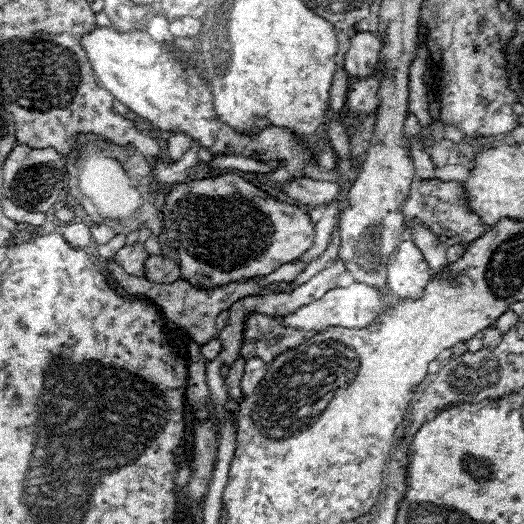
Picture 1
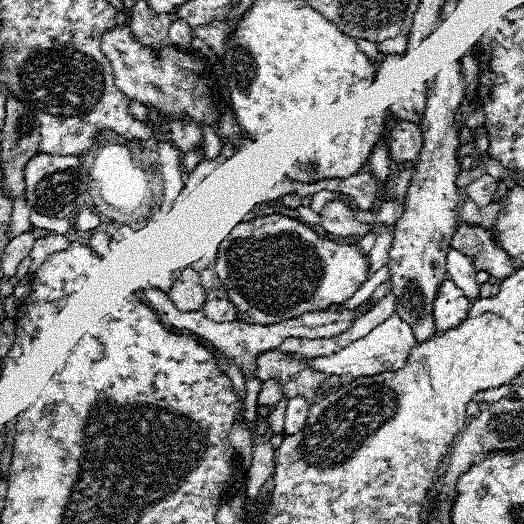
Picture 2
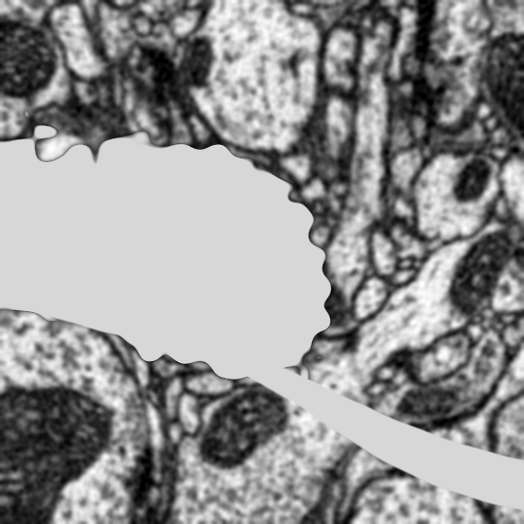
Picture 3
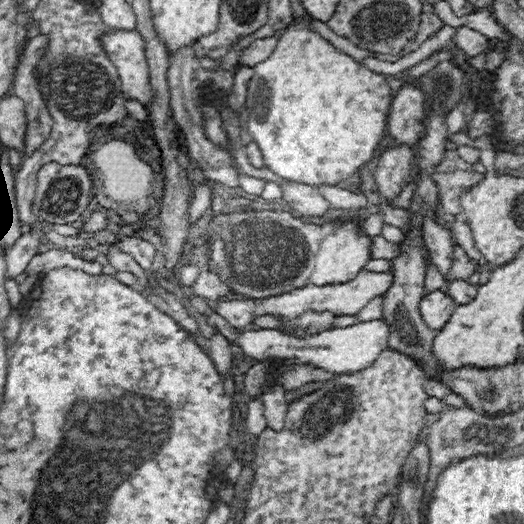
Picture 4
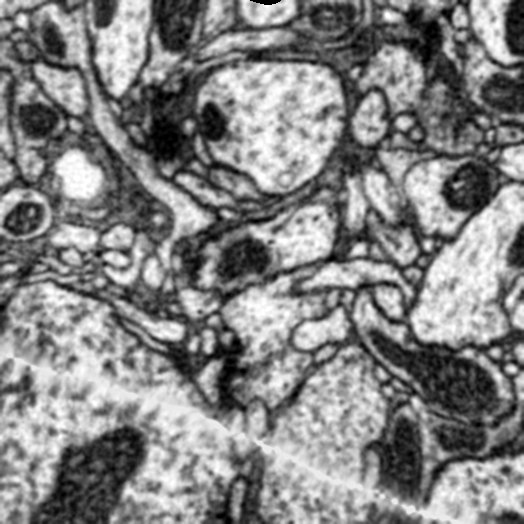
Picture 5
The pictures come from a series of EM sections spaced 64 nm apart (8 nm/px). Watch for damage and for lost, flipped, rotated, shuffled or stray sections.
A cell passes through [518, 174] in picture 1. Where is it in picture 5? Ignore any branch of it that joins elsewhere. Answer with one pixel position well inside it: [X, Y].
[446, 191]

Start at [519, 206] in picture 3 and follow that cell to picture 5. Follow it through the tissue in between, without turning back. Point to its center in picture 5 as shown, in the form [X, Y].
[520, 162]

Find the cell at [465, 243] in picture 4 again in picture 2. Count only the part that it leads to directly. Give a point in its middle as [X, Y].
[471, 214]

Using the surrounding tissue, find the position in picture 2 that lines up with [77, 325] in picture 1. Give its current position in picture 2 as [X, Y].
[121, 359]

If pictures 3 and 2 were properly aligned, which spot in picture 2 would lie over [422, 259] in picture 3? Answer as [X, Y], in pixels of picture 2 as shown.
[499, 275]

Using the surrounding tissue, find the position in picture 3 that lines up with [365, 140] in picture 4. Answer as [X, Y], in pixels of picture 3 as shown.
[303, 104]

